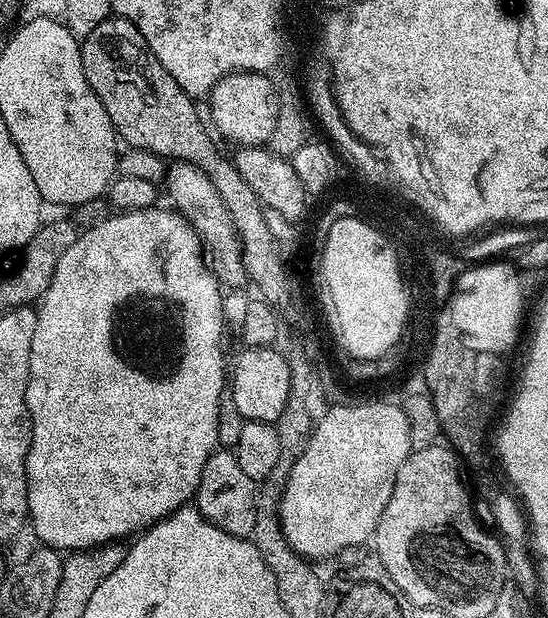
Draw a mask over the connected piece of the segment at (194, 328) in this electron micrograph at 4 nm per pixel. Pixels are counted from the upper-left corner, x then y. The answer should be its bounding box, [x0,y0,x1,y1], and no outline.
[25,205,227,553]

